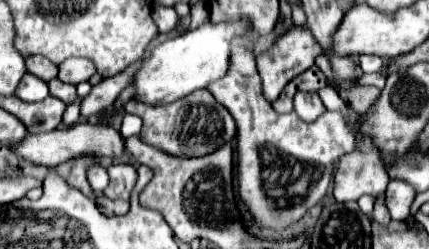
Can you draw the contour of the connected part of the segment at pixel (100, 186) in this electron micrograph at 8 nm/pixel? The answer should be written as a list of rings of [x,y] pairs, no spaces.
[[[92,165],[92,169],[88,169],[88,183],[94,191],[104,191],[104,187],[108,185],[106,169],[102,165]]]

